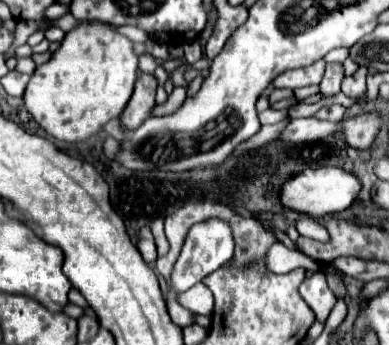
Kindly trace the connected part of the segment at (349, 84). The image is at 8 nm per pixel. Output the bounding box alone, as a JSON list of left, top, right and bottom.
[342,68,368,98]

